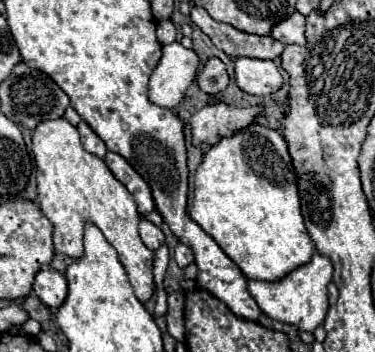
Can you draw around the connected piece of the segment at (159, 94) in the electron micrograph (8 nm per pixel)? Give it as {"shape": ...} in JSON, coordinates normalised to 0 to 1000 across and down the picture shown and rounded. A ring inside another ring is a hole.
{"shape":[[[477,119],[435,131],[429,170],[397,222],[397,284],[429,307],[467,307],[520,227],[531,165]]]}

